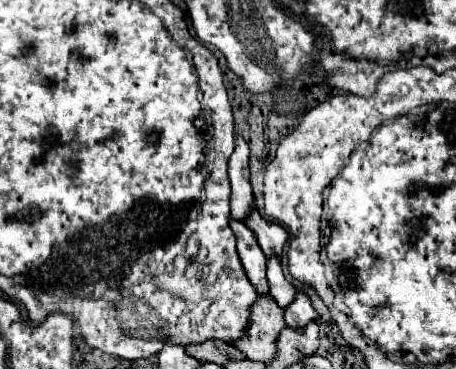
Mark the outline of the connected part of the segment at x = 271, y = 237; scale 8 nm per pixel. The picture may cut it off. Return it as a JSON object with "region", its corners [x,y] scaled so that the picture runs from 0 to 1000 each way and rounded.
{"region":[[[555,564],[555,580],[550,591],[537,596],[537,607],[546,612],[546,623],[559,634],[564,645],[564,661],[568,672],[577,678],[577,688],[586,699],[594,699],[594,688],[603,688],[607,699],[616,694],[621,683],[621,667],[629,656],[629,623],[616,618],[612,607],[603,602],[590,602],[581,591],[572,591],[572,580]]]}

